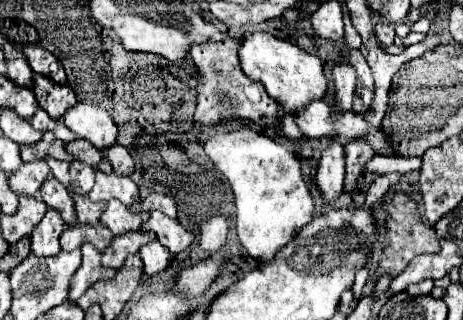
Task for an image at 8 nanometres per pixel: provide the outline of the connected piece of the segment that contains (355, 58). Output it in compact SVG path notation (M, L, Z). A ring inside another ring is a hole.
M359 50L349 52L349 62L357 70L357 90L353 96L353 112L355 114L365 114L371 108L373 102L373 92L375 92L375 82L371 76L371 68L367 60L361 56Z

